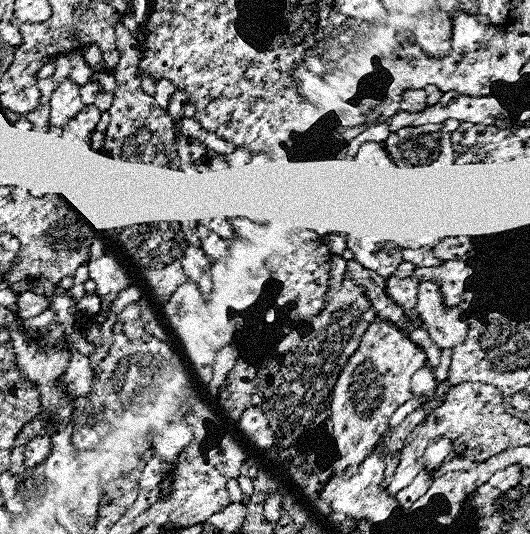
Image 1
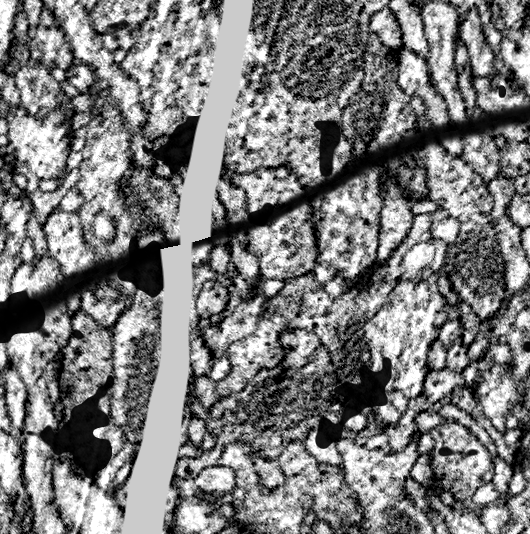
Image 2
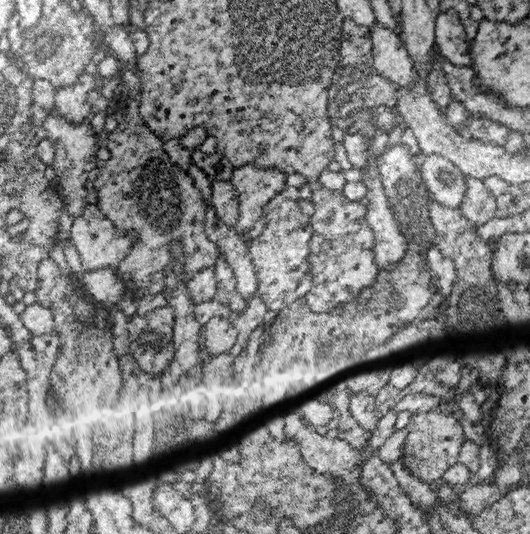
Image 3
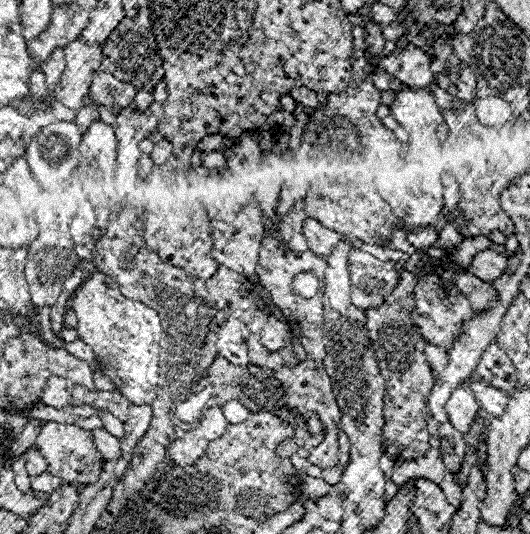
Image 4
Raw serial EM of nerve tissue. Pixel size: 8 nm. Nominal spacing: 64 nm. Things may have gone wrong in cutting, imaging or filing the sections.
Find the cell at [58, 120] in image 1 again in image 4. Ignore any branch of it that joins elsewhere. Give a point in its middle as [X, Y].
[411, 65]

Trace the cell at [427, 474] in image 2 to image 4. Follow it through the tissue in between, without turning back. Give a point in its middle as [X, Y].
[109, 445]

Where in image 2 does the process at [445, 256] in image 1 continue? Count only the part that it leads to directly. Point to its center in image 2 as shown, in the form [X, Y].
[479, 150]

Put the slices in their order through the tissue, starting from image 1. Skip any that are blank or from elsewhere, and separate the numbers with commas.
1, 4, 3, 2

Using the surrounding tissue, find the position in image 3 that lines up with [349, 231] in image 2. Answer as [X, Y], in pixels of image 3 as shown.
[346, 255]

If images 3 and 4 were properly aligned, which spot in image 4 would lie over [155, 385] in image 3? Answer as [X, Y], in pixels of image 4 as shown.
[373, 324]

